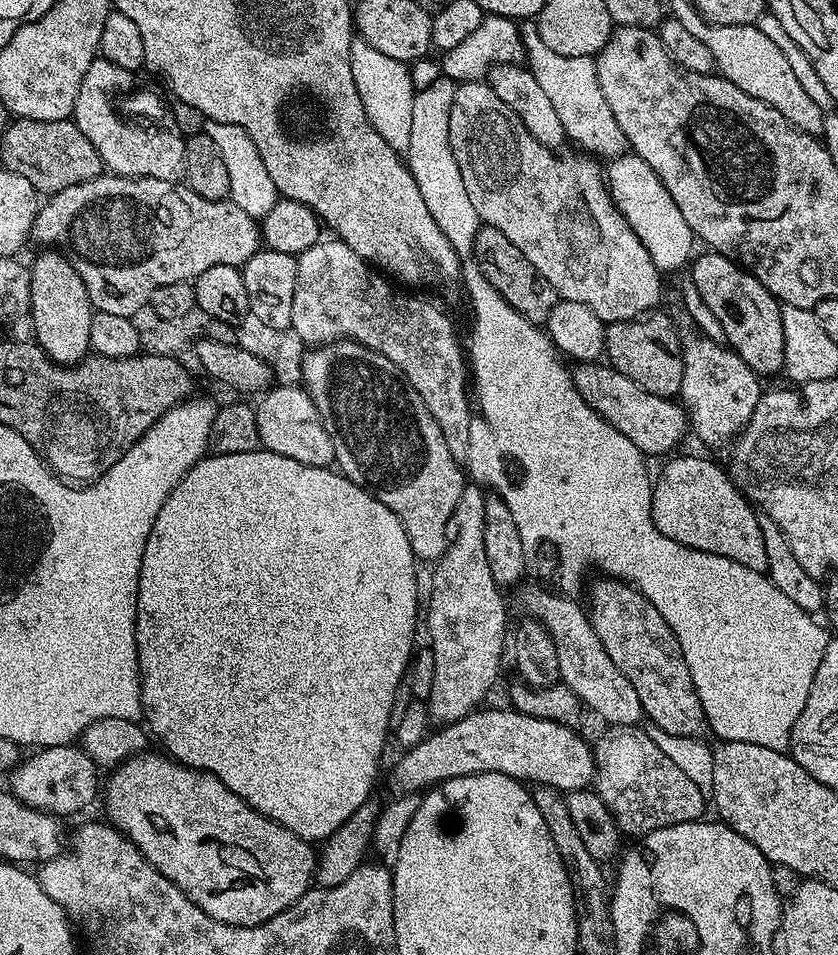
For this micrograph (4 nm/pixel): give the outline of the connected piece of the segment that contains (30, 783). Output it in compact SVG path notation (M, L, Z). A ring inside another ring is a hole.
M79 745L43 748L29 756L12 770L9 777L9 789L22 803L40 812L65 818L88 807L95 796L97 799L99 769Z

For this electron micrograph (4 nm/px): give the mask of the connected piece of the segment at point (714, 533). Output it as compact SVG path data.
M676 456L663 461L664 469L655 473L652 485L652 525L666 538L674 538L682 546L730 558L755 572L767 573L766 546L762 543L762 530L758 530L758 512L747 496L732 483L731 475L704 456Z

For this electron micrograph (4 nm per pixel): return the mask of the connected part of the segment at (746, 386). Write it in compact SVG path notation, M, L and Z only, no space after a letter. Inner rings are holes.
M700 330L682 336L682 386L679 399L686 409L691 431L712 448L731 445L744 431L762 395L761 377L742 358L719 339L711 340ZM704 335L704 336L703 336ZM720 344L721 345L720 345Z

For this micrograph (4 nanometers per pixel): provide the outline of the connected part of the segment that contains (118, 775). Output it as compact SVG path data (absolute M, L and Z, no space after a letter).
M144 750L135 756L129 756L124 763L111 769L109 776L112 777L109 778L108 785L105 783L102 788L102 800L104 796L104 808L108 811L109 816L107 819L112 827L117 832L121 832L160 873L166 878L170 878L170 882L174 882L174 886L178 886L178 890L182 890L182 894L186 894L200 909L206 914L210 914L210 918L234 926L246 926L247 928L258 926L262 922L282 914L282 910L294 906L294 902L298 902L298 898L302 898L302 894L306 894L309 888L313 887L317 853L309 841L286 830L281 824L275 824L269 816L263 816L257 808L251 808L242 797L234 794L222 781L209 775L208 772L200 772L197 768L188 768L167 754L152 751Z

